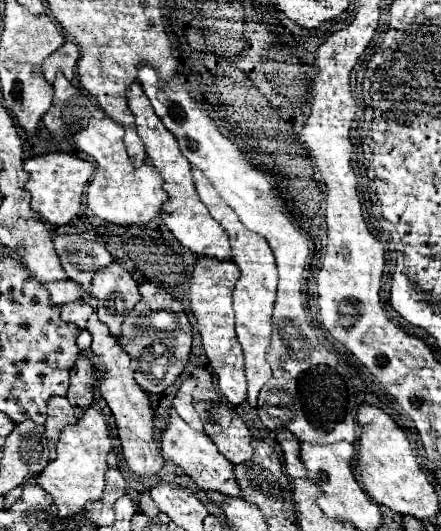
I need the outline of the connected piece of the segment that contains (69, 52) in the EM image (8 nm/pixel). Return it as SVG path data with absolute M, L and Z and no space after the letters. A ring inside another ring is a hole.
M66 42L62 48L58 48L54 54L50 54L46 60L44 60L41 67L42 74L46 78L46 82L54 82L54 74L58 70L66 72L66 74L72 74L72 78L76 76L74 74L74 64L78 62L78 48L72 44L72 42Z

